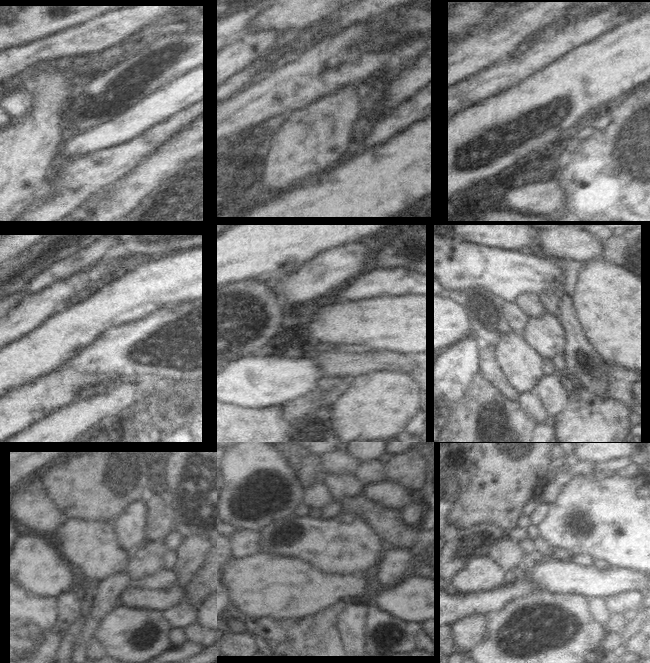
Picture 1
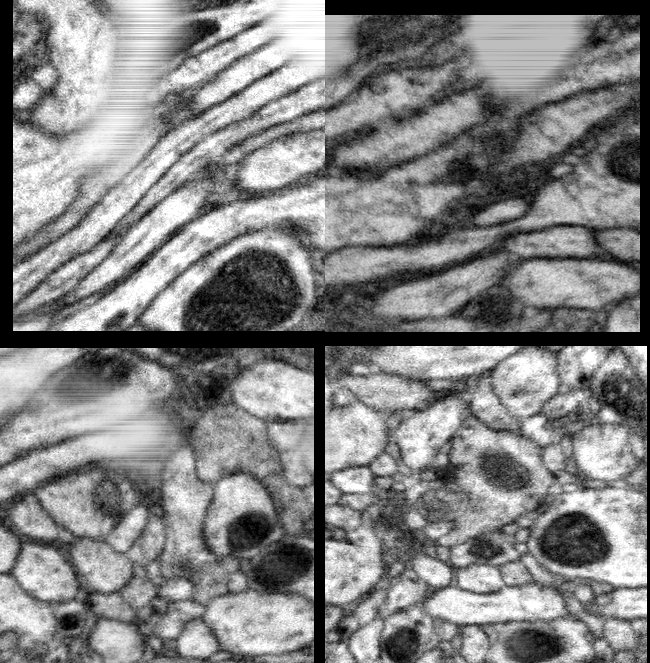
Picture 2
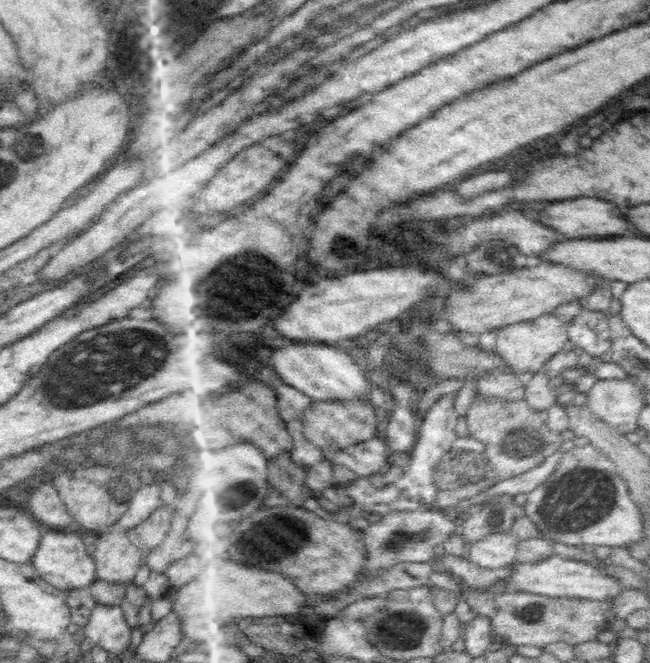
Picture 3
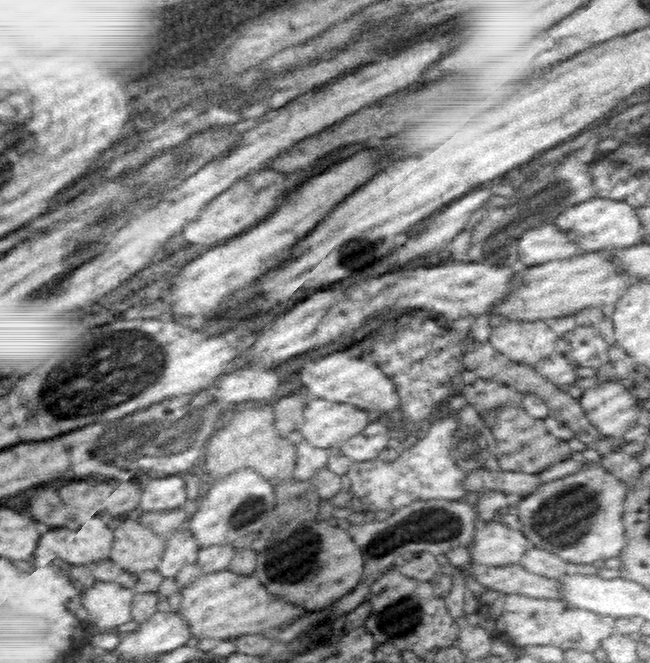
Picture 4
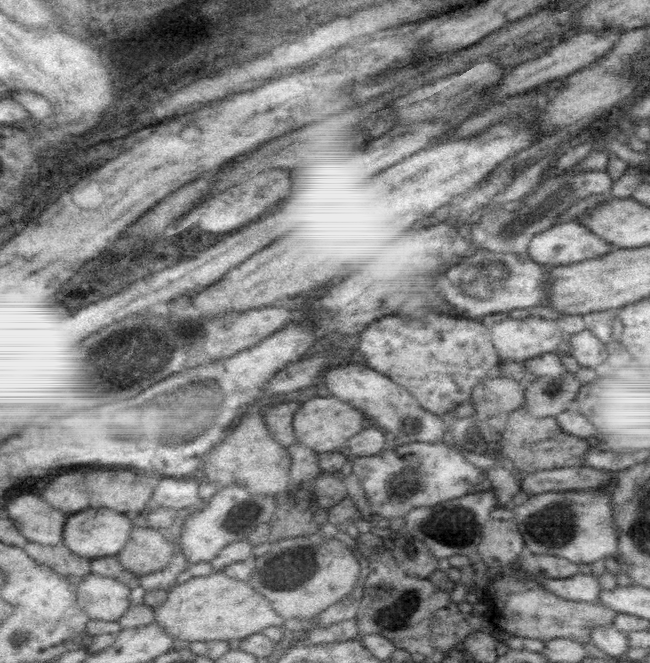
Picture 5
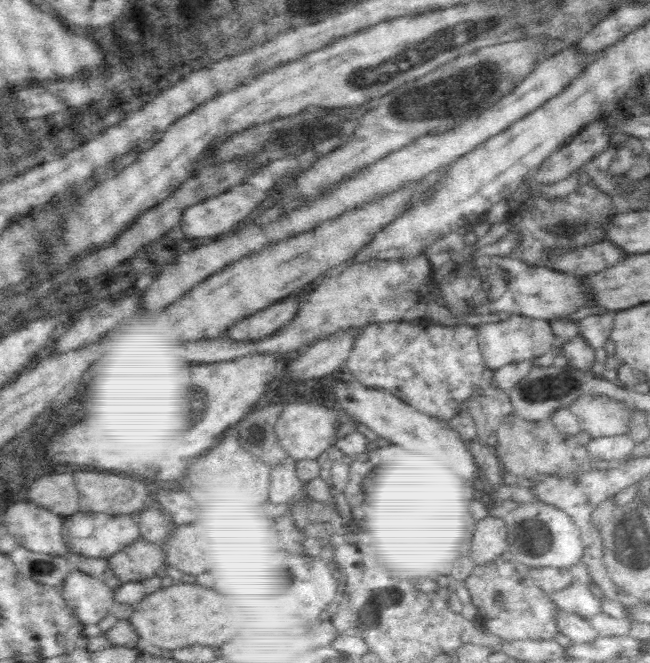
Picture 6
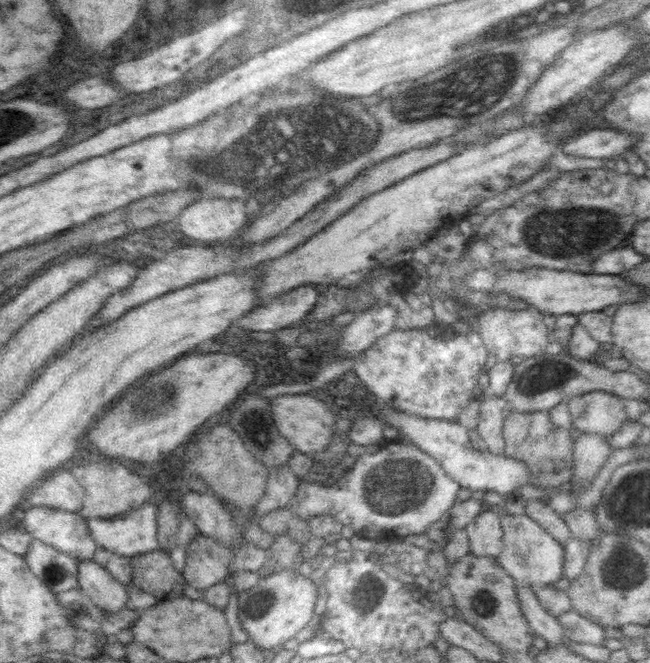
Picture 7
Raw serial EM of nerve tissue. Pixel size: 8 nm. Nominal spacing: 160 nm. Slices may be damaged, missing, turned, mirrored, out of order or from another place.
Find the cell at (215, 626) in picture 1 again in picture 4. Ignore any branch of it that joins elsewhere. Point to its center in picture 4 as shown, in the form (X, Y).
(166, 633)

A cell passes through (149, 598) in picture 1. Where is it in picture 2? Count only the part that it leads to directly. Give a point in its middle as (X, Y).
(113, 606)

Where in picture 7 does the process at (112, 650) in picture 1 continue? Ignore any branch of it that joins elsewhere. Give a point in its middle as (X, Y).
(104, 590)

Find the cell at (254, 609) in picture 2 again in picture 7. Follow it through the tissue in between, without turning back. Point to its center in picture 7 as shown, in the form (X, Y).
(178, 631)

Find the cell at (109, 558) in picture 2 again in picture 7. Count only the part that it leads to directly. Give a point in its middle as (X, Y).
(156, 574)

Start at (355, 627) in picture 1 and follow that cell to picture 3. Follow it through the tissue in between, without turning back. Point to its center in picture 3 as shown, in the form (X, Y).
(346, 641)

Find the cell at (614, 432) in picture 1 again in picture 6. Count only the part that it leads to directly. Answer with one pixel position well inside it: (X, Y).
(598, 416)

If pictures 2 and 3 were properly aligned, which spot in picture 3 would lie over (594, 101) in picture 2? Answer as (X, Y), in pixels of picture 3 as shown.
(599, 65)

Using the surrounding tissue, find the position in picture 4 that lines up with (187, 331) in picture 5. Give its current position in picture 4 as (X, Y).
(168, 345)

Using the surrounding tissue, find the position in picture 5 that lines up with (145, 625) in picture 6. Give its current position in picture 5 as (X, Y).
(156, 618)

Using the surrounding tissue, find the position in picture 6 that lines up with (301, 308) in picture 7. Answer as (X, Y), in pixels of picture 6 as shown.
(298, 307)

